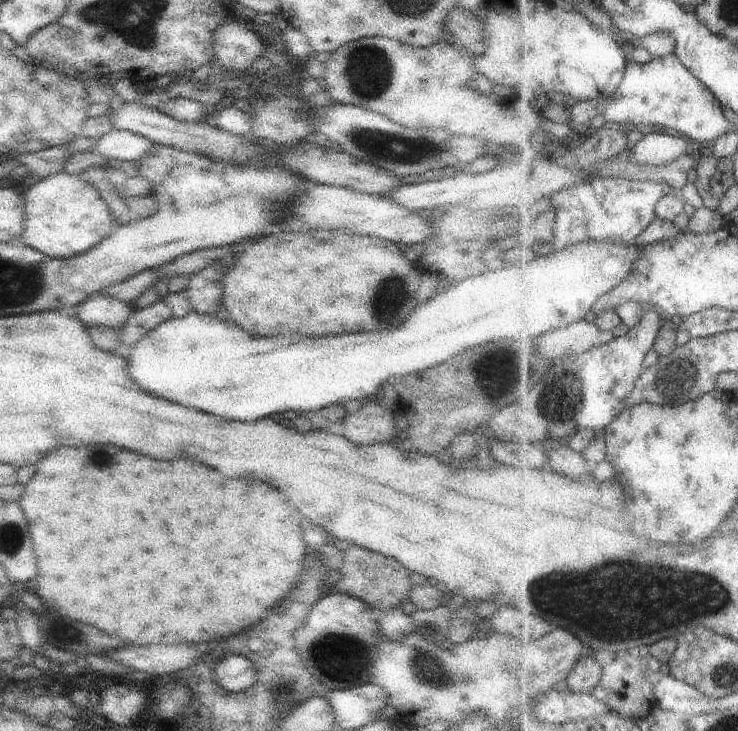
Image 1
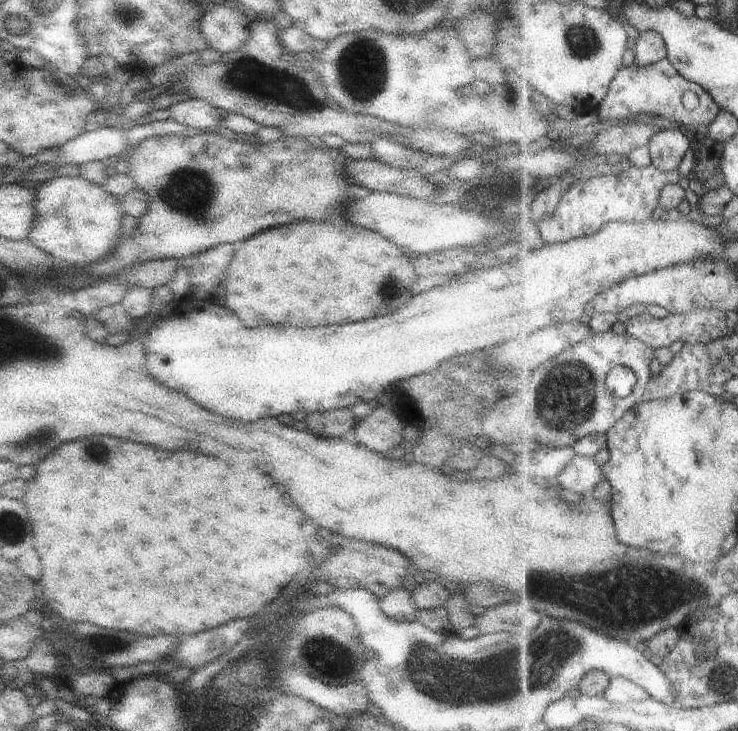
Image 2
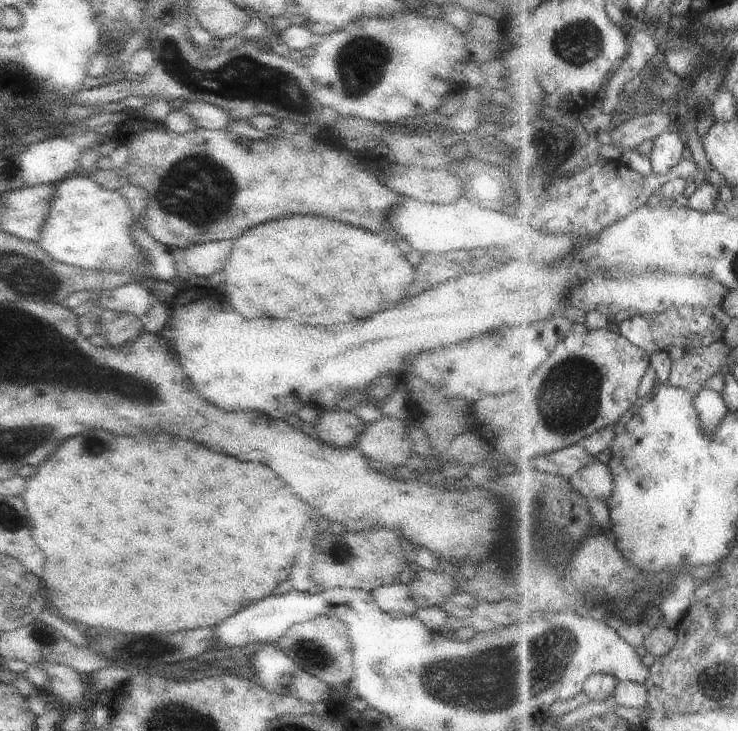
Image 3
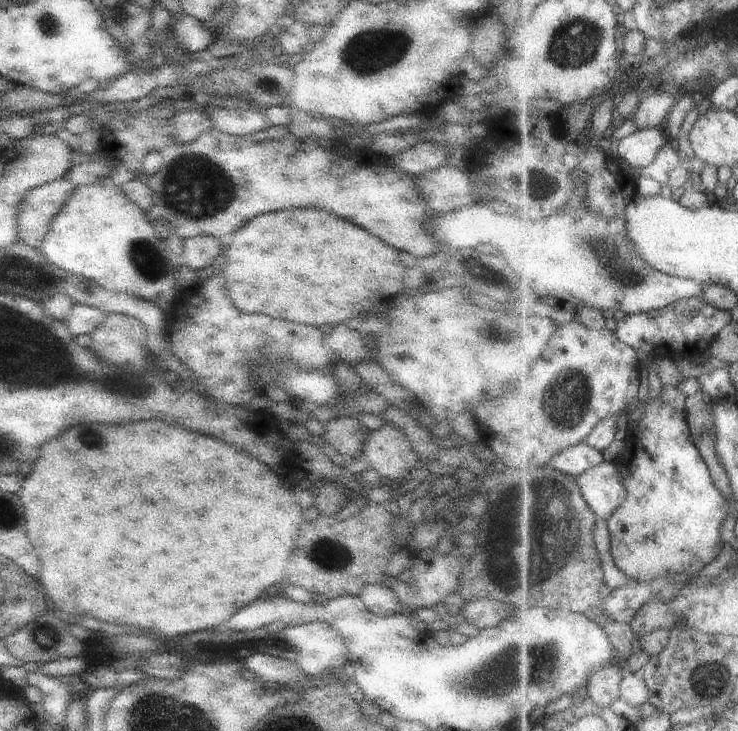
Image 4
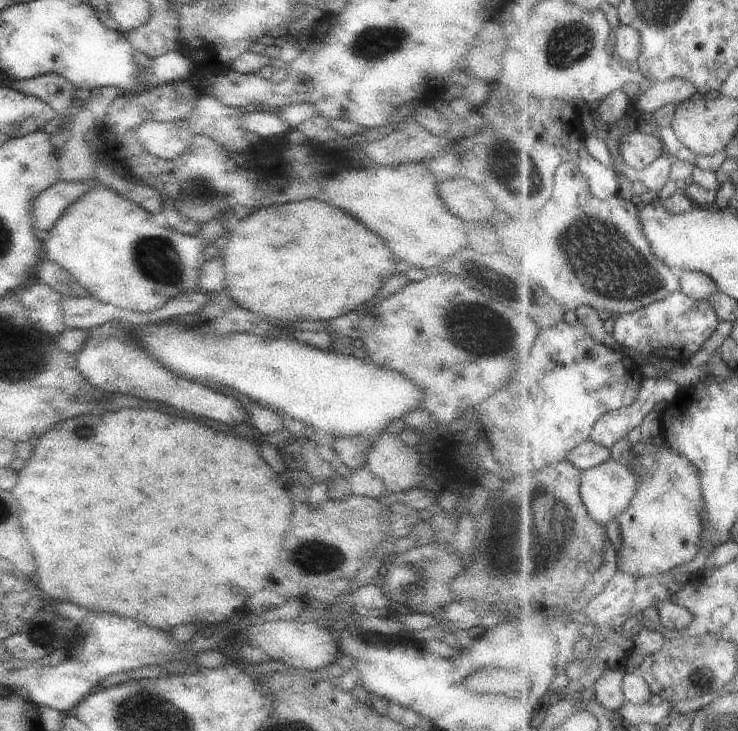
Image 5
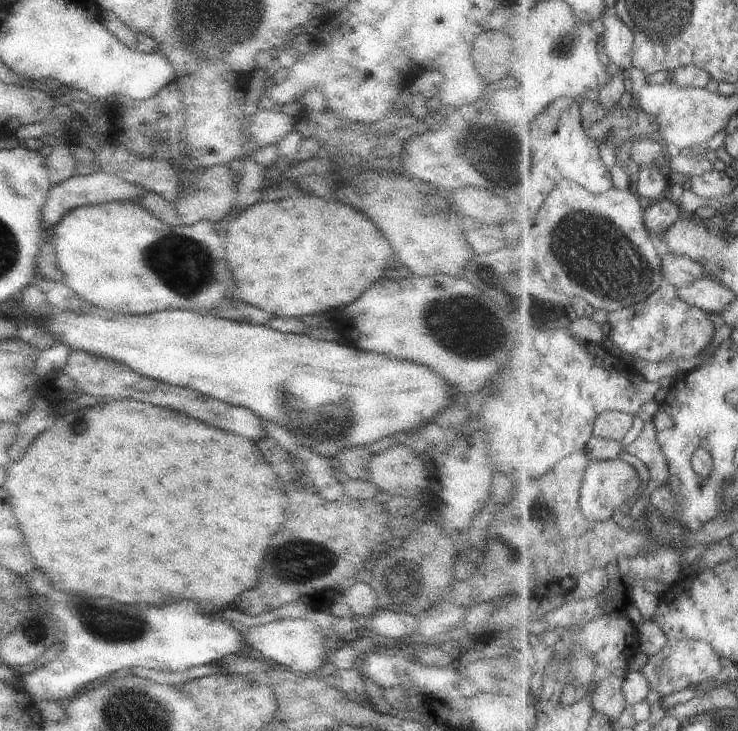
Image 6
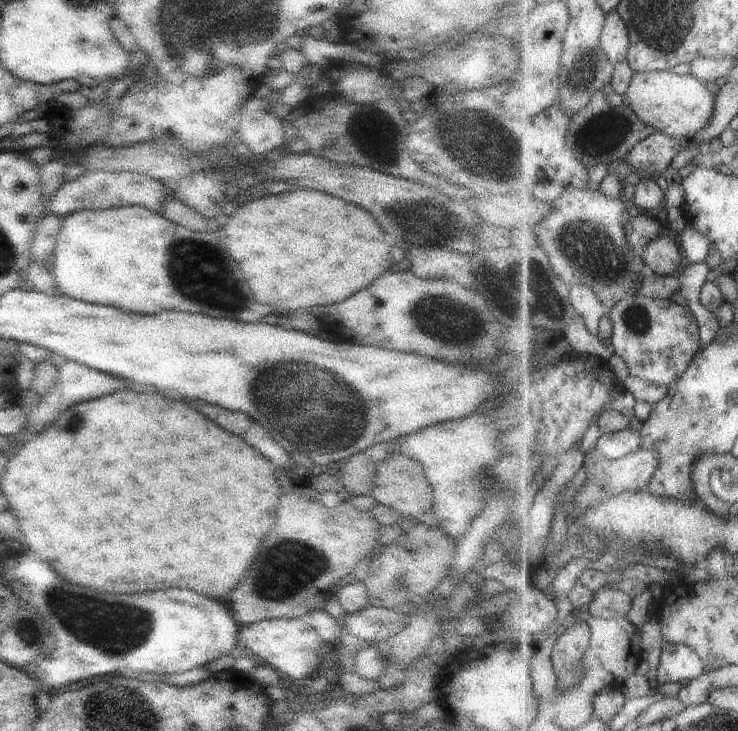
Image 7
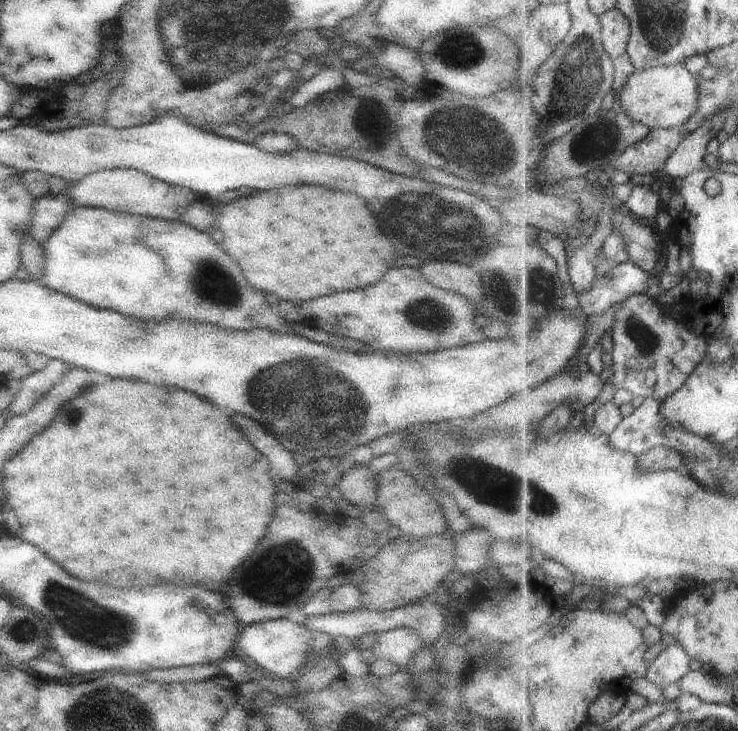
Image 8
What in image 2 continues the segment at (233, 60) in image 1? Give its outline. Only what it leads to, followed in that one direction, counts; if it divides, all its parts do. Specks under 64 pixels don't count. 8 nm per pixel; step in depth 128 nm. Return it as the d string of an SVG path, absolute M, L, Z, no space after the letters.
M213 6L201 13L199 29L209 48L222 54L235 51L249 37L250 20L246 12Z

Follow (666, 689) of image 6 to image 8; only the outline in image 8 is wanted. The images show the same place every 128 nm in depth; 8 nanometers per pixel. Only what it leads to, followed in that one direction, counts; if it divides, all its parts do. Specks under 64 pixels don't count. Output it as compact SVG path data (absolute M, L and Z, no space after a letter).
M674 643L663 649L649 665L644 676L649 682L665 688L679 682L692 671L696 664L683 646Z

